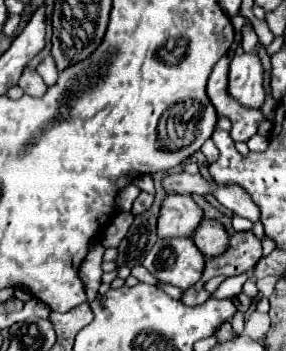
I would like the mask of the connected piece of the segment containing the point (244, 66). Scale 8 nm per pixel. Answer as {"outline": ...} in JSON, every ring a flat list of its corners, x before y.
{"outline":[[259,46,243,56,235,56,229,66,229,94,249,108,259,108,265,98,263,64]]}

